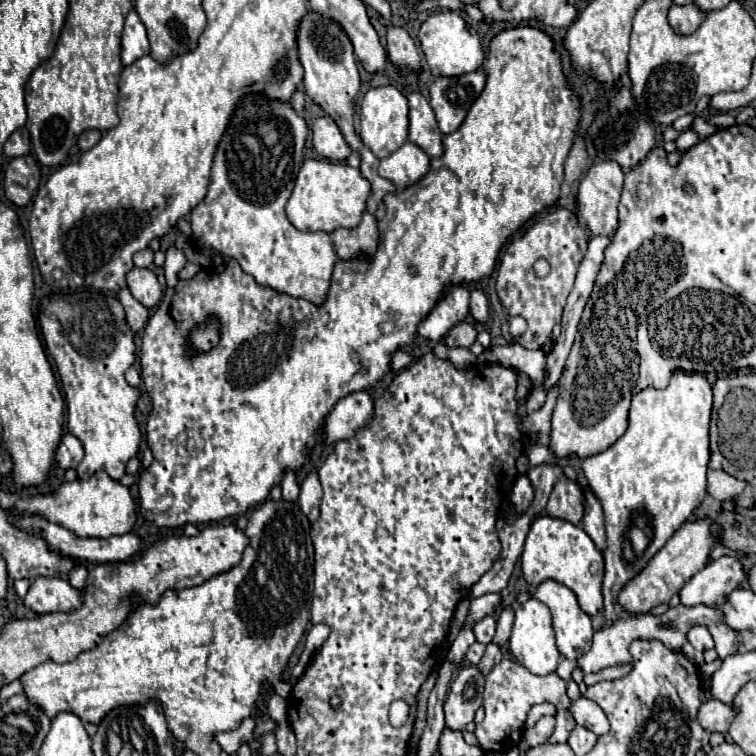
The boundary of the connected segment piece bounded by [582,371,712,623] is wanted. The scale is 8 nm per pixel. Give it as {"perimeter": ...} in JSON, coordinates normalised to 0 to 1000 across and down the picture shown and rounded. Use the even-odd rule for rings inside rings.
{"perimeter":[[[894,491],[886,501],[886,509],[881,515],[865,515],[865,512],[857,512],[852,517],[847,517],[844,522],[839,522],[836,528],[836,536],[833,536],[833,552],[831,552],[831,570],[810,589],[804,591],[799,599],[791,599],[791,602],[783,602],[778,607],[770,610],[770,623],[780,639],[780,647],[783,652],[791,657],[791,663],[796,665],[796,673],[799,673],[799,684],[802,684],[802,708],[804,708],[804,721],[799,726],[799,745],[802,745],[802,761],[799,761],[799,771],[796,771],[796,784],[799,784],[799,819],[802,824],[810,824],[815,819],[823,816],[823,803],[817,800],[817,784],[823,779],[823,774],[828,774],[841,758],[847,758],[854,745],[870,731],[870,726],[878,724],[881,713],[886,713],[886,708],[892,708],[892,702],[897,702],[897,697],[902,692],[907,692],[910,687],[915,687],[915,679],[918,673],[929,665],[929,660],[934,657],[934,626],[937,626],[937,610],[939,610],[939,594],[937,594],[937,562],[939,562],[939,541],[942,541],[942,507],[929,496],[929,493],[907,493],[907,491]],[[841,705],[849,705],[857,716],[854,726],[847,726],[844,721],[844,729],[839,729],[839,708]]]}

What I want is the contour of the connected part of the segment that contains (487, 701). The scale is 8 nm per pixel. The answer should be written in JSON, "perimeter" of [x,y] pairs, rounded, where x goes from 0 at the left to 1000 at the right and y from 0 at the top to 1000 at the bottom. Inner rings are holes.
{"perimeter":[[[664,872],[661,880],[651,885],[648,893],[643,893],[643,909],[640,909],[640,954],[630,962],[627,972],[632,975],[632,988],[643,996],[672,996],[685,985],[685,975],[690,978],[696,943],[709,930],[730,930],[735,938],[749,938],[754,933],[754,925],[749,919],[749,903],[735,893],[728,890],[722,896],[701,890],[690,877],[677,872]]]}

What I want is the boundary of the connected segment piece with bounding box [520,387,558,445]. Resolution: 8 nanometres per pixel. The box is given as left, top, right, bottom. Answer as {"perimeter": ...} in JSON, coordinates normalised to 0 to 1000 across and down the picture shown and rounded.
{"perimeter":[[[733,512],[728,520],[728,525],[722,525],[722,533],[704,549],[693,552],[693,557],[688,557],[688,570],[690,573],[712,573],[717,581],[717,589],[725,589],[725,570],[728,570],[728,554],[730,554],[730,541],[733,541],[733,530],[738,522],[738,512]]]}

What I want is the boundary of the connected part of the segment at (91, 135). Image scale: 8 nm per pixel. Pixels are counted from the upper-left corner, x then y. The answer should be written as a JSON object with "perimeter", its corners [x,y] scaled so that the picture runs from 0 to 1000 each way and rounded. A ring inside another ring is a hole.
{"perimeter":[[[111,173],[111,176],[103,181],[103,194],[106,194],[108,200],[116,200],[116,197],[122,197],[130,187],[132,187],[132,176],[130,176],[130,173]]]}

